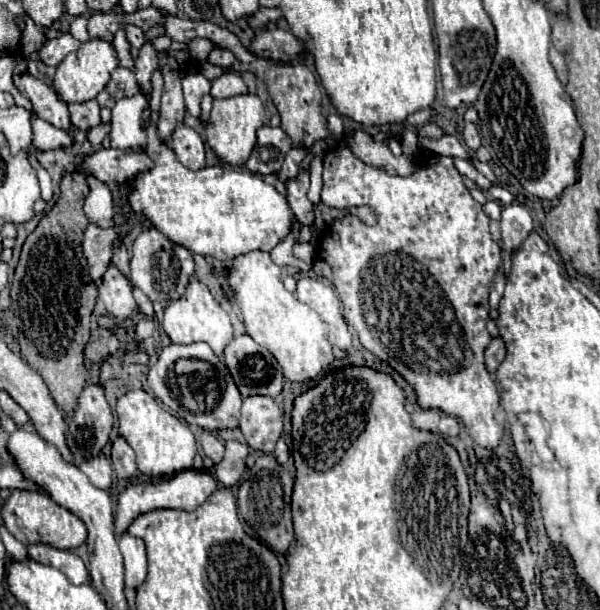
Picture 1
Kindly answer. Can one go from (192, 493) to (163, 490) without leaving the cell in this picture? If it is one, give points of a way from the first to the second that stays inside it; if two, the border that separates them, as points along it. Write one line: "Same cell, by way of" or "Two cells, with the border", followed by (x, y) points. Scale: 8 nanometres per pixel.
Same cell, by way of (179, 489)

